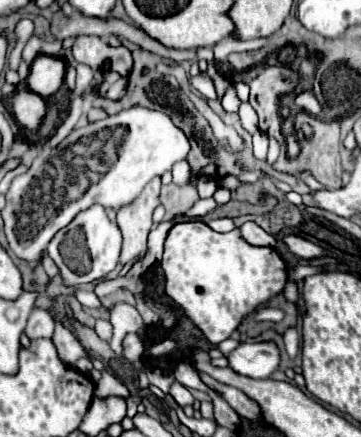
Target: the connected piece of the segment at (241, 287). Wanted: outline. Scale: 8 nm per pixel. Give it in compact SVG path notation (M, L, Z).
M202 220L178 222L170 228L160 266L166 276L164 292L212 344L230 338L250 312L280 294L288 282L288 268L274 248L248 244L240 228L216 232Z

